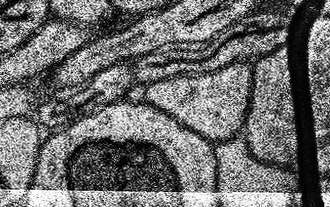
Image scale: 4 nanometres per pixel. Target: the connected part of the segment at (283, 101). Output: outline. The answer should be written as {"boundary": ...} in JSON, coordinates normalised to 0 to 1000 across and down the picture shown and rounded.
{"boundary":[[[873,222],[842,232],[785,275],[764,309],[764,449],[733,623],[733,667],[770,763],[852,802],[882,797],[882,773],[906,744],[909,618],[915,638],[915,502],[903,478],[903,290],[900,275],[897,290],[885,275],[879,237]]]}

